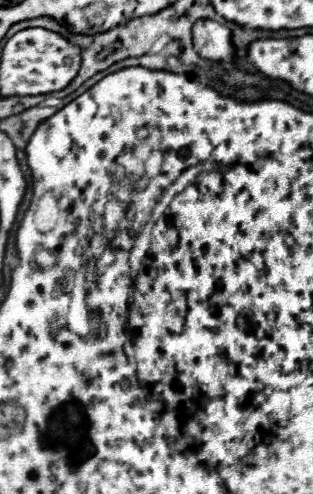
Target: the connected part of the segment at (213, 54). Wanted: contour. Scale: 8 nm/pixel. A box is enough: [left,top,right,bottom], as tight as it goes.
[192,20,235,66]

